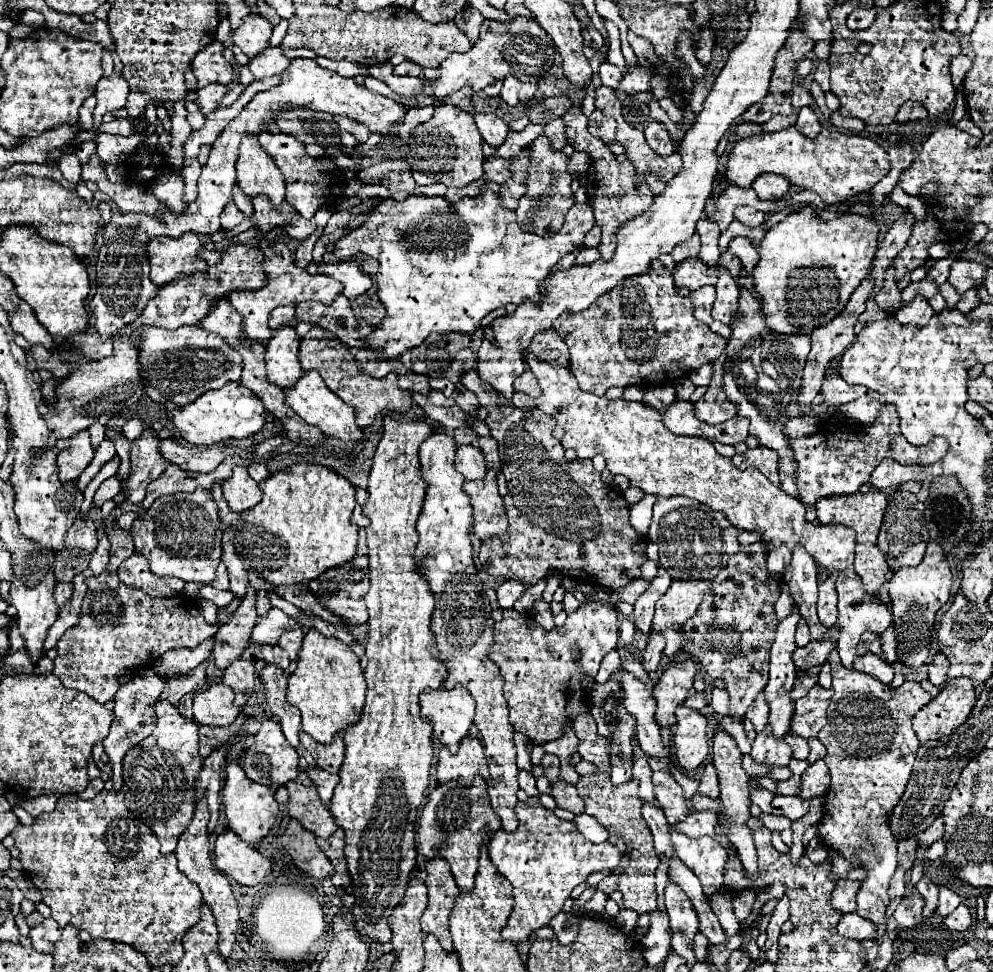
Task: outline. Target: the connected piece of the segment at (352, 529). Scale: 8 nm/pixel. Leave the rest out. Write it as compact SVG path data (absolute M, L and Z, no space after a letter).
M296 463L286 471L276 471L268 479L260 483L260 489L264 493L262 501L244 511L236 513L232 511L226 501L222 499L220 489L212 489L214 499L220 507L220 521L226 529L234 531L232 543L236 545L238 557L246 563L248 571L256 571L258 575L264 575L268 583L274 587L280 585L294 585L316 579L320 573L324 573L330 567L344 565L356 555L356 541L358 541L358 525L350 521L350 515L356 507L354 487L344 477L336 475L332 469L316 463Z

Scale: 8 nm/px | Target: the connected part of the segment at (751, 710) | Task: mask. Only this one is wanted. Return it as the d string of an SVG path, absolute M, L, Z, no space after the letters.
M760 693L760 695L756 697L756 701L748 707L746 719L754 725L754 731L756 731L756 733L764 731L764 727L766 727L766 723L768 723L768 705L766 705L762 693Z

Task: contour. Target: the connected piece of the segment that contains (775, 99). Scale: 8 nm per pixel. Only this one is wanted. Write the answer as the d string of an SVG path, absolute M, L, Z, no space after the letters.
M792 31L786 45L776 53L774 71L770 79L770 91L760 101L754 103L752 109L746 109L740 117L752 123L766 123L776 115L790 115L792 113L792 83L794 83L794 69L806 53L810 53L814 41L800 31Z

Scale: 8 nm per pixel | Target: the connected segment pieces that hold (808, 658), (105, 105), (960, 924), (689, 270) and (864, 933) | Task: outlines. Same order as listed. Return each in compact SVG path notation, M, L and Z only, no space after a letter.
M836 625L836 627L830 627L826 631L824 639L812 639L808 645L798 647L794 651L794 665L798 669L810 669L810 667L822 665L828 659L830 651L836 647L838 635L840 635L840 629Z
M112 75L112 77L102 77L98 81L98 89L96 89L96 99L98 99L98 105L94 109L94 125L92 125L92 133L94 133L94 139L98 137L98 129L102 125L102 115L106 111L114 111L114 109L120 109L124 107L128 93L128 83L124 81L124 77L118 77L118 75Z
M960 903L956 907L956 911L952 911L948 917L944 917L944 923L948 929L954 929L954 931L964 931L970 927L970 911L964 903Z
M690 257L680 261L674 269L674 285L676 287L688 287L690 291L702 287L702 285L716 285L716 273L704 265L698 257Z
M846 913L842 915L840 923L838 923L838 933L848 937L848 939L856 939L856 941L864 941L864 939L874 939L876 937L876 925L872 925L872 921L856 915L856 913Z

